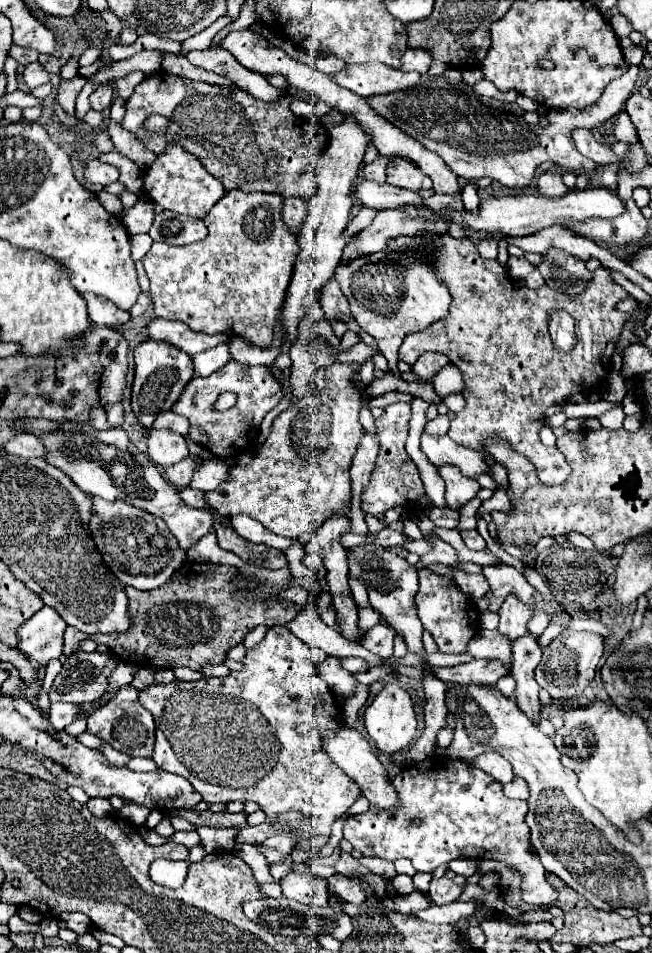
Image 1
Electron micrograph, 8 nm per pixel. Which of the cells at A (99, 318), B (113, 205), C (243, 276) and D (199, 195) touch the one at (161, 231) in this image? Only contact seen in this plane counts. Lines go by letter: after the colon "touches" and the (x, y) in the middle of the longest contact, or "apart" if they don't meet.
A: apart
B: apart
C: touches (190, 243)
D: touches (184, 213)

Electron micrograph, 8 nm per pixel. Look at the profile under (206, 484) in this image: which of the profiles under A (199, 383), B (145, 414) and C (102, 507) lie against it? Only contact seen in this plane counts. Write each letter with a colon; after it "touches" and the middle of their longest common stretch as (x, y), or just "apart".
A: touches (222, 459)
B: apart
C: apart

